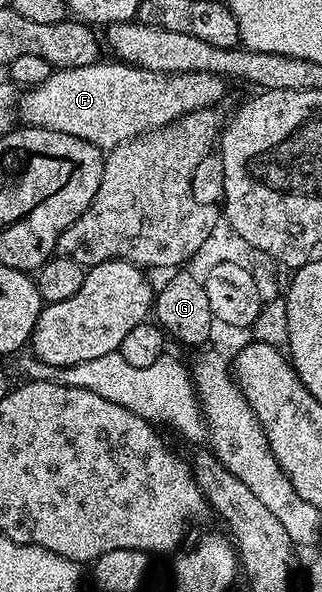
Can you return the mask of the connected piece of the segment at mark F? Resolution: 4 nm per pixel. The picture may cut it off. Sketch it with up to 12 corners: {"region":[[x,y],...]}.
{"region":[[51,71],[21,123],[109,150],[217,105],[216,74]]}

